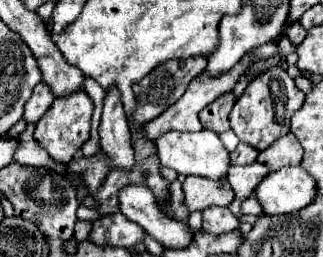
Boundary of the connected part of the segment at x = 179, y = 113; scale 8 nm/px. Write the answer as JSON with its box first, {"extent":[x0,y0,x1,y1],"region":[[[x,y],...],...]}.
{"extent":[142,55,256,141],"region":[[[246,55],[242,61],[240,61],[240,67],[236,67],[236,71],[228,71],[228,75],[224,75],[224,79],[216,79],[216,83],[212,83],[212,79],[194,79],[190,85],[188,85],[188,89],[186,89],[186,93],[182,95],[182,99],[178,99],[172,107],[168,107],[162,115],[158,115],[156,119],[152,119],[150,123],[146,123],[142,129],[142,133],[150,139],[150,141],[154,141],[154,139],[158,139],[160,135],[164,135],[164,133],[168,133],[168,131],[202,131],[202,125],[200,125],[200,121],[198,121],[198,113],[208,105],[208,103],[212,103],[216,97],[220,97],[224,91],[232,91],[234,89],[234,85],[238,83],[238,79],[240,79],[240,71],[244,71],[244,67],[248,67],[248,63],[254,63],[256,61],[256,57],[252,57],[252,55]]]}

